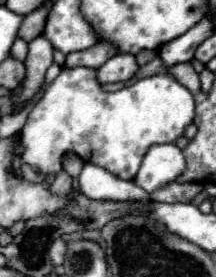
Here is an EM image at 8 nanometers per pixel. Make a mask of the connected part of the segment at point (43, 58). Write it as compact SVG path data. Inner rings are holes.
M43 35L31 41L28 47L30 47L30 51L28 51L28 57L24 61L26 79L22 81L22 85L18 89L18 99L20 101L30 101L36 95L38 87L44 81L46 69L52 65L54 47Z

